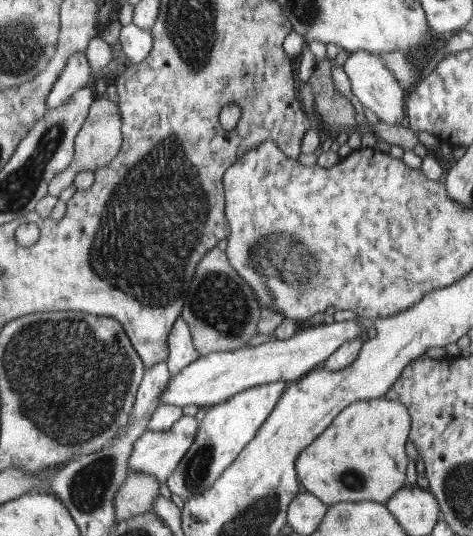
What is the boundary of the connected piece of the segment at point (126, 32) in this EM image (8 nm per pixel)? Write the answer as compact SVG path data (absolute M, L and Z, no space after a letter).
M135 25L122 27L120 43L125 55L125 63L131 66L138 65L144 61L151 52L153 39L149 30L141 30Z

